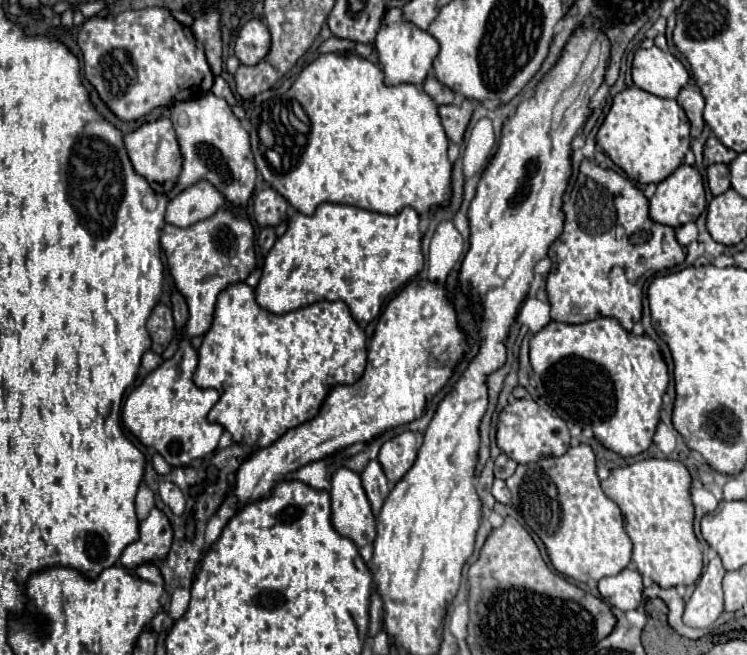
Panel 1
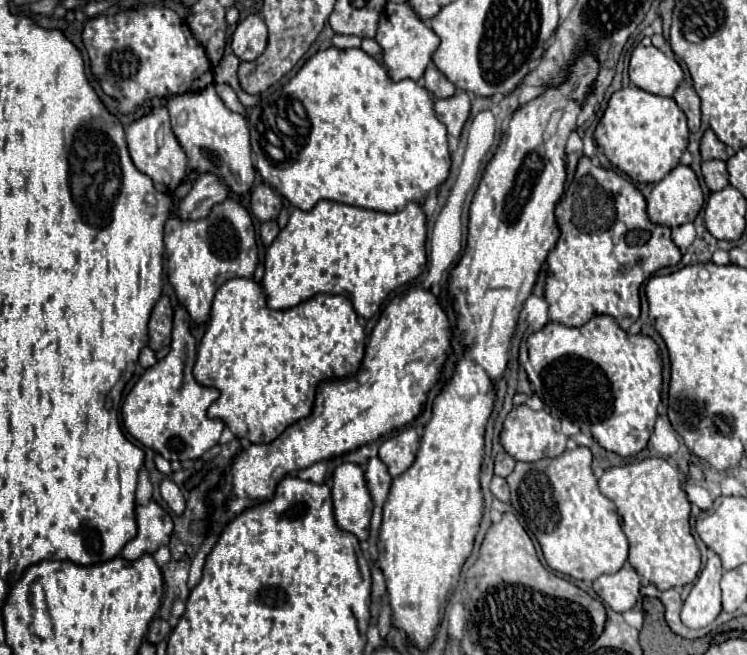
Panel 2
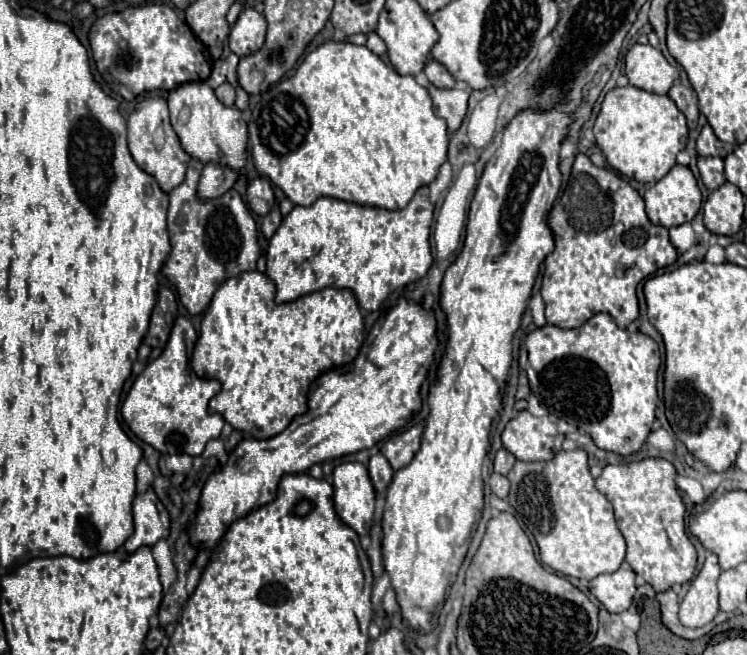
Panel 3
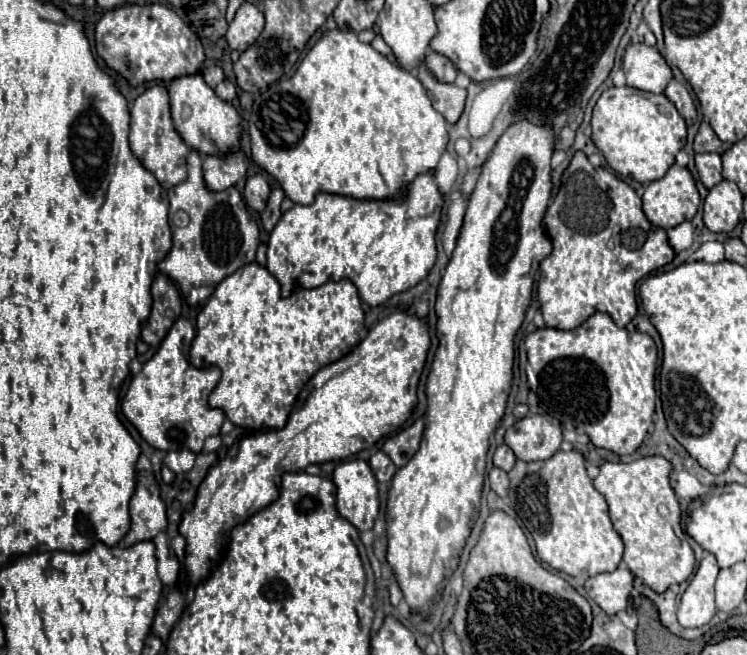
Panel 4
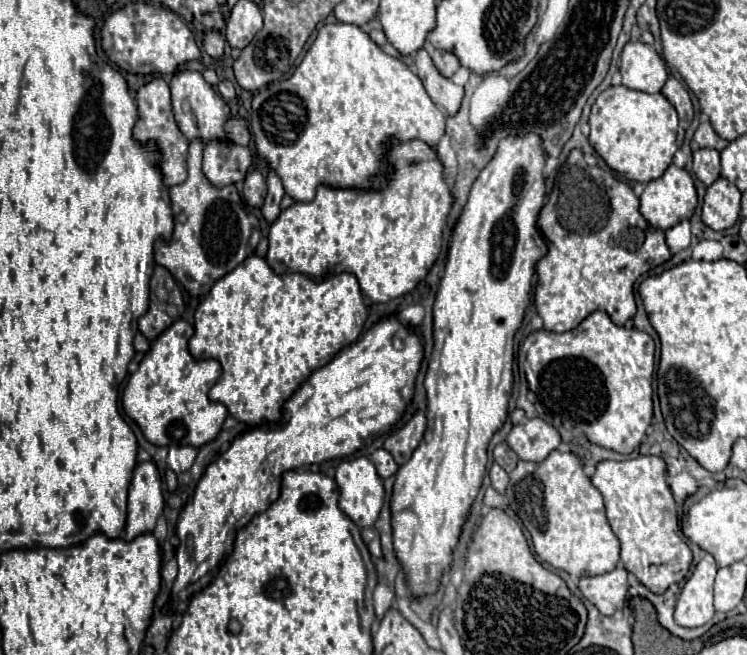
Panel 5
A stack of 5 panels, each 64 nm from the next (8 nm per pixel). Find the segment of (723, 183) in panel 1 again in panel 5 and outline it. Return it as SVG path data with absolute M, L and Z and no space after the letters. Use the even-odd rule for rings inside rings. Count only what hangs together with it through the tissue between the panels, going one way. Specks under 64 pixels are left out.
M716 150L694 152L694 174L706 186L714 184L720 178L720 154Z

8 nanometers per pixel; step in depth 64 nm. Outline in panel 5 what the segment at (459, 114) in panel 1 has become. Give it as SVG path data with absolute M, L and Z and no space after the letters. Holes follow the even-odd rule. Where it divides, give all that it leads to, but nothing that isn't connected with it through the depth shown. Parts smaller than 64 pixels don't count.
M424 48L418 50L414 64L416 64L416 74L424 82L424 88L430 94L432 102L436 106L440 106L448 116L454 116L460 110L460 102L464 98L464 88L456 86L452 80L440 76Z

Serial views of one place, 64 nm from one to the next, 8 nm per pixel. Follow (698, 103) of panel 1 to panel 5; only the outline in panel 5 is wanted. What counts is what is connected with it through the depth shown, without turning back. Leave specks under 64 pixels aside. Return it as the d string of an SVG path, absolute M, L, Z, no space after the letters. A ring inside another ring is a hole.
M670 76L662 88L662 94L672 102L672 106L676 108L680 120L686 120L686 122L692 122L694 118L694 108L692 108L692 100L690 100L690 94L688 90L674 78Z

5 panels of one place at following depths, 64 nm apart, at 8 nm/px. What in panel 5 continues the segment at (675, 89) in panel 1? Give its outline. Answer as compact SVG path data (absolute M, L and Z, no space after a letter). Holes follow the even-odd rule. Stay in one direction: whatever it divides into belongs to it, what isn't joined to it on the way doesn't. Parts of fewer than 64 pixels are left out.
M628 42L622 50L622 84L632 90L656 94L668 80L668 68L654 46Z

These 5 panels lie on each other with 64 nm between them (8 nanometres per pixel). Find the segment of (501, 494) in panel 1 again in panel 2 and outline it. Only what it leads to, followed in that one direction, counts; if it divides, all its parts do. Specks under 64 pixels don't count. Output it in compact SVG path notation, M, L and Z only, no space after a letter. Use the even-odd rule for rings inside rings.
M494 476L492 484L490 484L490 492L500 500L500 502L510 502L510 492L508 492L508 484L504 478Z

